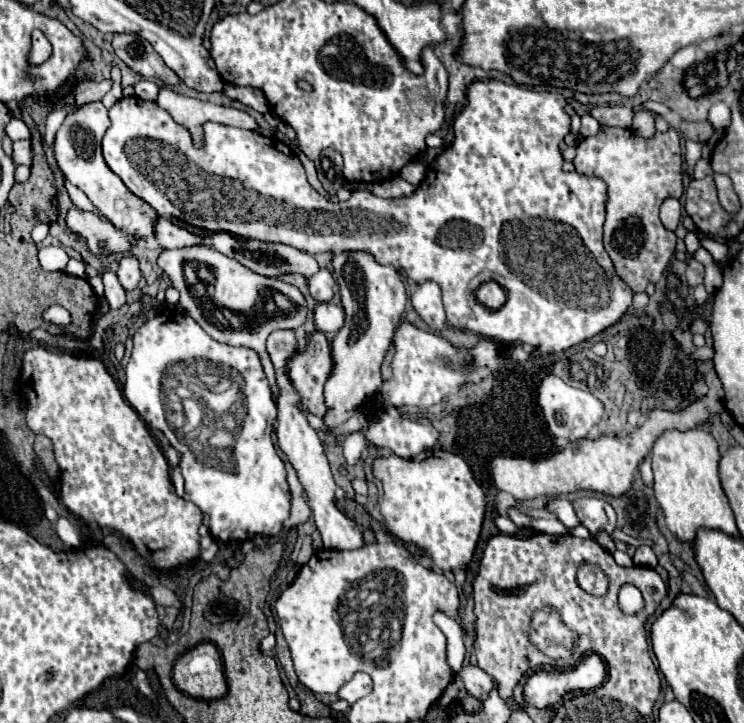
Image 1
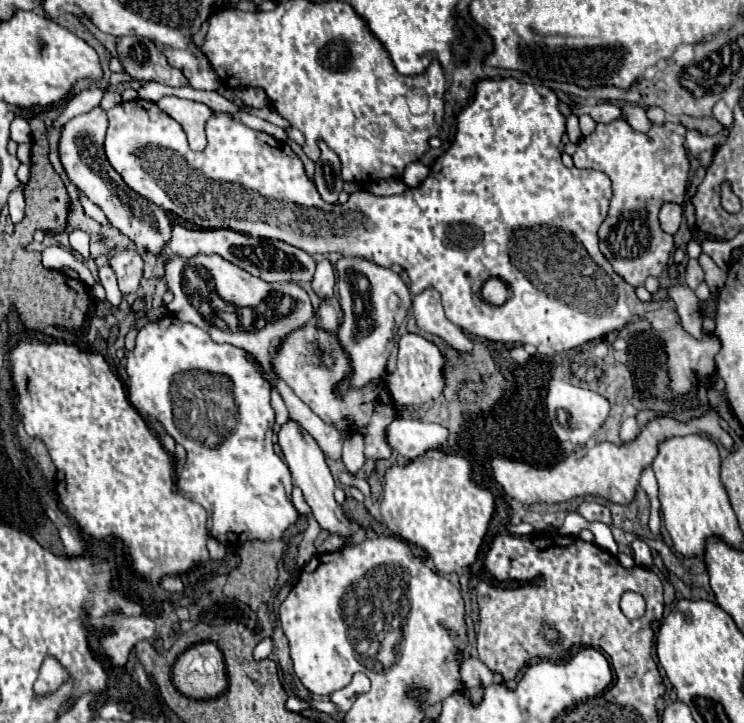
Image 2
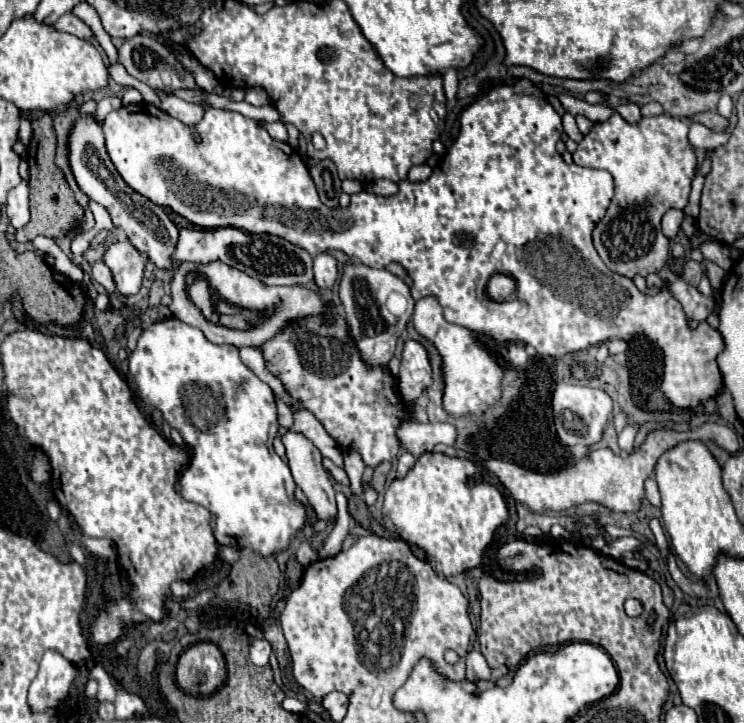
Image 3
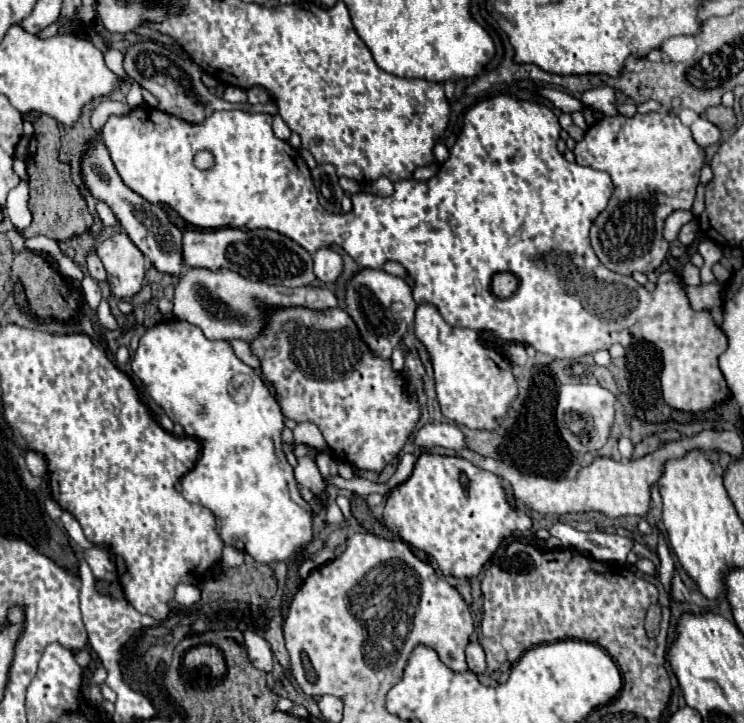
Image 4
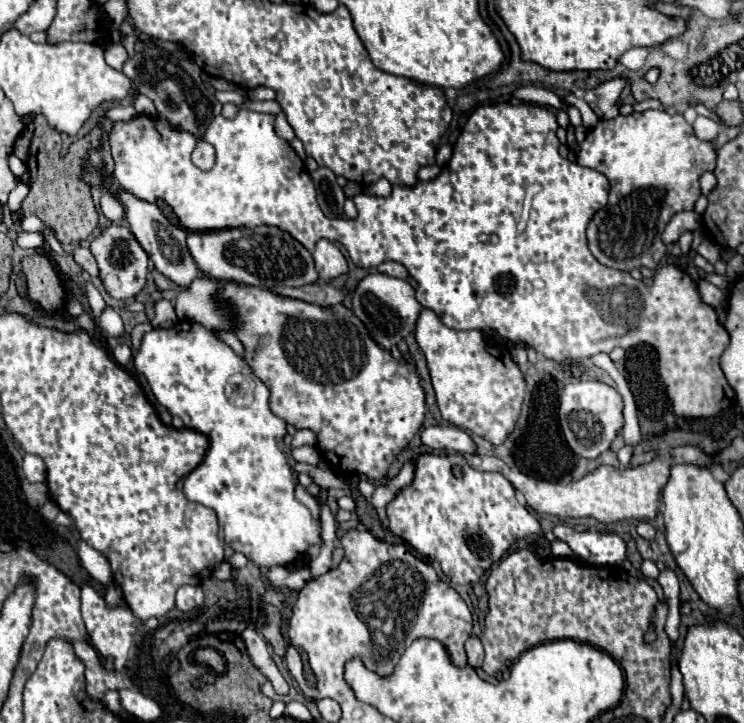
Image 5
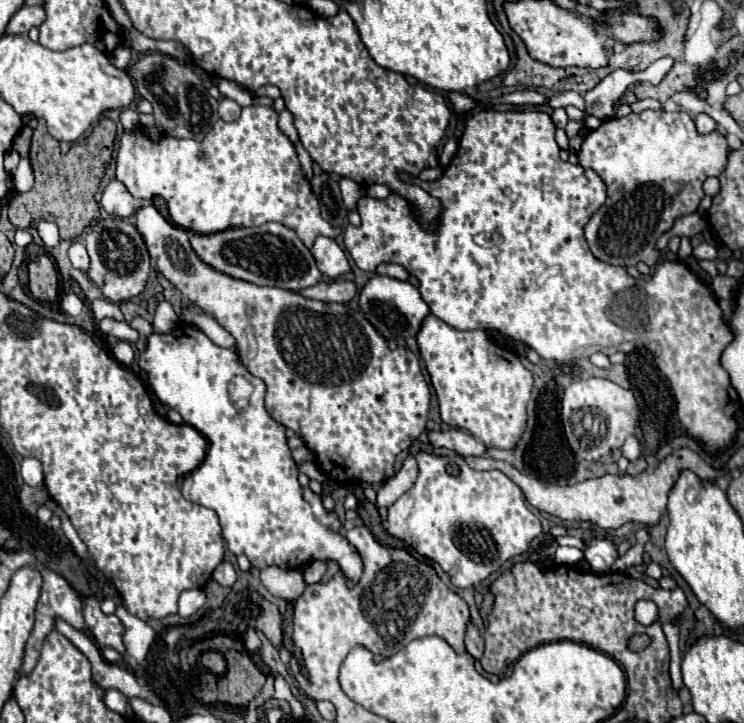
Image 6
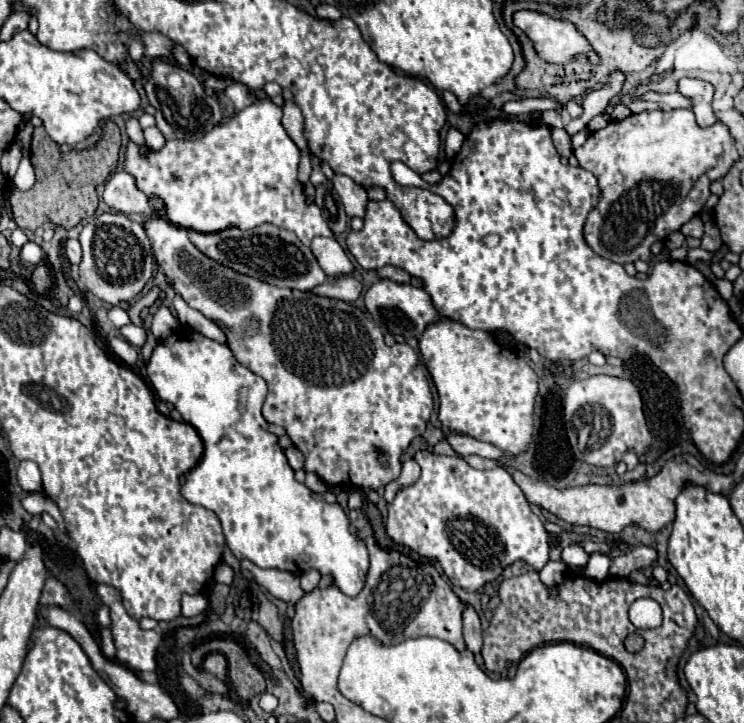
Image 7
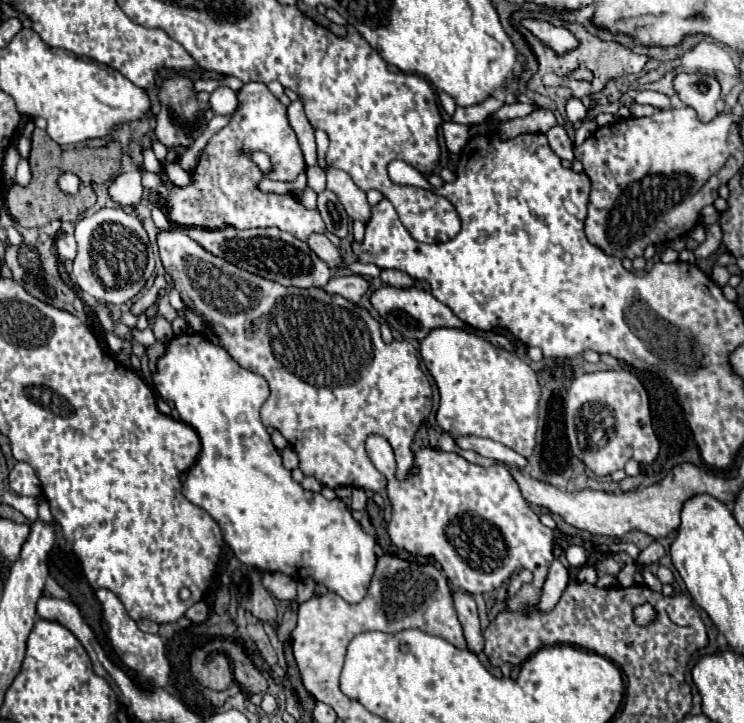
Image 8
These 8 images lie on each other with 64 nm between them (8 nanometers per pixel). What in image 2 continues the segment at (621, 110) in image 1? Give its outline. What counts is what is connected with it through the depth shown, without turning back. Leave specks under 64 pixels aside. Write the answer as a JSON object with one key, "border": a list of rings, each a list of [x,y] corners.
{"border":[[[600,102],[600,104],[580,104],[576,108],[572,108],[574,114],[588,114],[592,116],[596,122],[602,122],[602,124],[608,124],[610,120],[614,118],[622,118],[626,120],[626,114],[622,112],[620,106],[614,106],[614,104],[608,104],[608,102]]]}

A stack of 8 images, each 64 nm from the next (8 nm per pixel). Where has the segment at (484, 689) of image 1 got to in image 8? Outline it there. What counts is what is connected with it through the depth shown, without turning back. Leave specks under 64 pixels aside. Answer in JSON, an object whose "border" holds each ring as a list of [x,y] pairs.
{"border":[[[458,592],[458,594],[454,594],[454,604],[456,604],[460,624],[464,628],[464,638],[468,642],[468,650],[474,654],[482,652],[484,640],[482,640],[482,632],[480,632],[480,620],[478,620],[478,610],[476,610],[474,598],[470,594]]]}

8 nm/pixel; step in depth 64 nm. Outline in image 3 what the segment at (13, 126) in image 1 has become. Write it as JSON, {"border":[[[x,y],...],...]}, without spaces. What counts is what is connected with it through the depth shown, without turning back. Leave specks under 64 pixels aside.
{"border":[[[22,118],[20,121],[18,139],[26,146],[29,145],[32,138],[32,126],[31,122],[27,119]]]}

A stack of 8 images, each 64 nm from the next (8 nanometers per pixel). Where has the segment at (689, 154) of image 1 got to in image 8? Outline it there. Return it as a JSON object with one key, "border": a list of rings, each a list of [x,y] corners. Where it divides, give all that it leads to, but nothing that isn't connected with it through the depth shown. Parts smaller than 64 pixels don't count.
{"border":[[[678,74],[674,78],[676,96],[690,108],[696,110],[700,122],[716,118],[714,102],[720,98],[720,84],[712,76],[704,74]]]}

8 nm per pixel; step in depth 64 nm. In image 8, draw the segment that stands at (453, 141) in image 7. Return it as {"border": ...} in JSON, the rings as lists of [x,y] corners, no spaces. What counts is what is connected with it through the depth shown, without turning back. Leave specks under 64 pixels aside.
{"border":[[[444,122],[444,138],[446,138],[446,148],[450,154],[460,154],[468,140],[468,126],[456,124],[456,122]]]}

